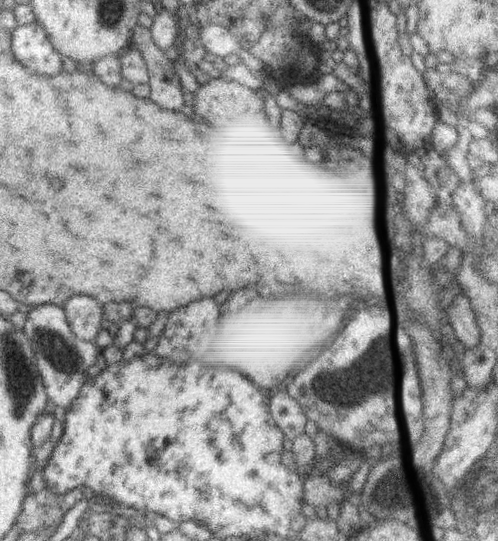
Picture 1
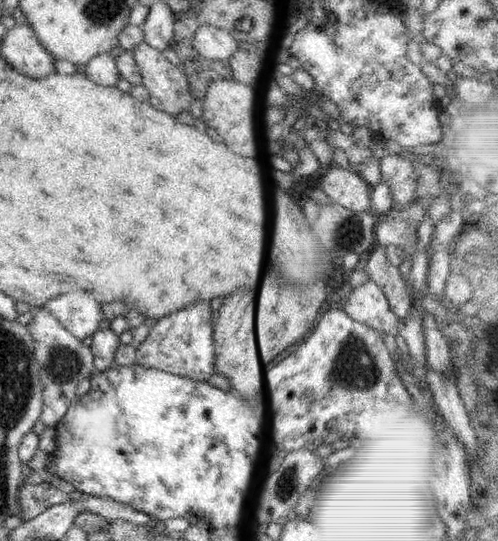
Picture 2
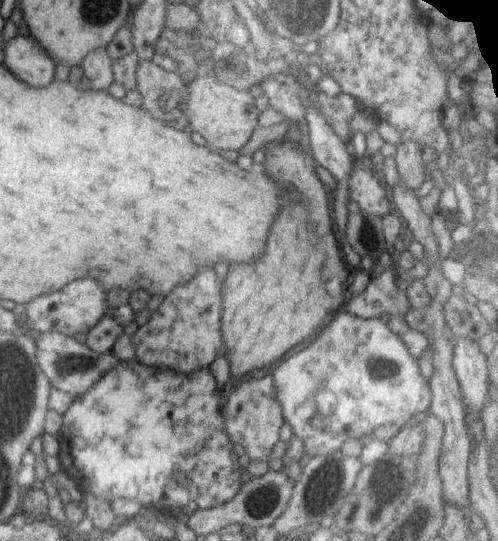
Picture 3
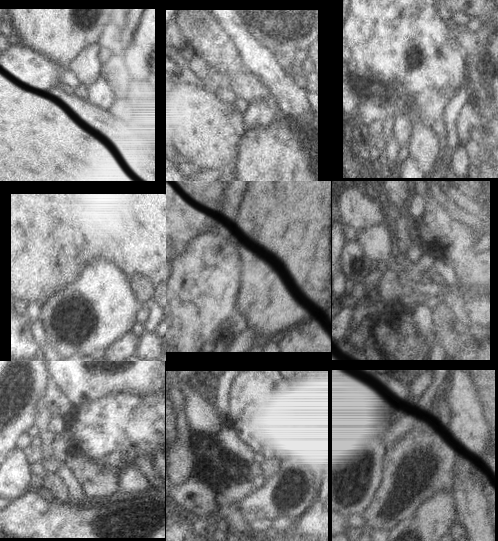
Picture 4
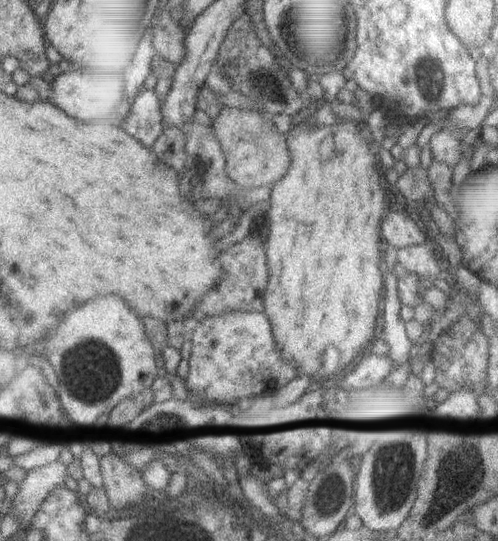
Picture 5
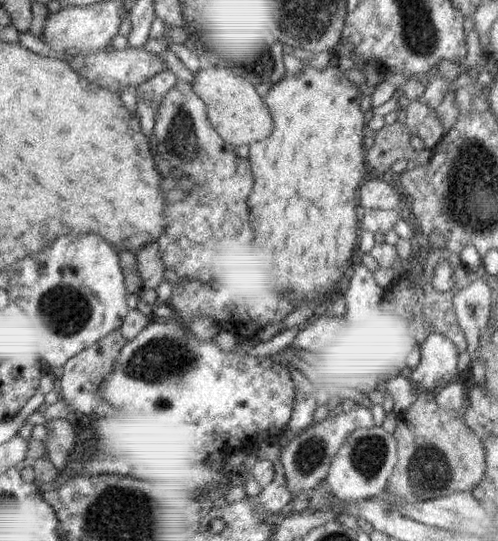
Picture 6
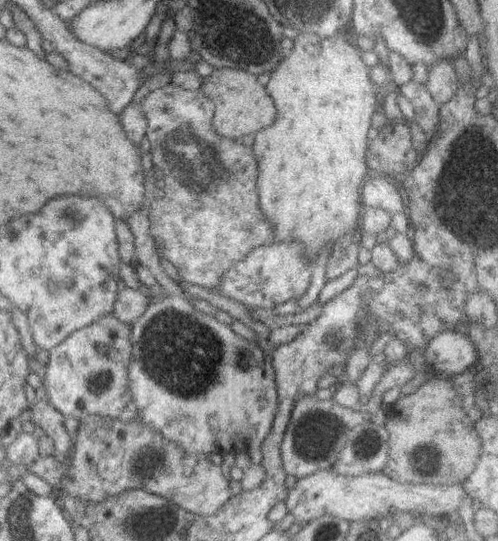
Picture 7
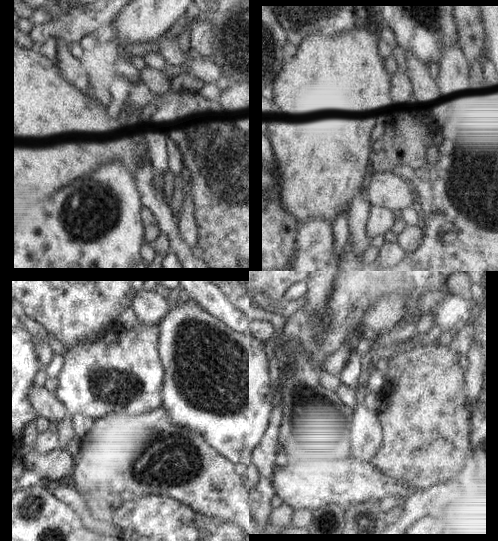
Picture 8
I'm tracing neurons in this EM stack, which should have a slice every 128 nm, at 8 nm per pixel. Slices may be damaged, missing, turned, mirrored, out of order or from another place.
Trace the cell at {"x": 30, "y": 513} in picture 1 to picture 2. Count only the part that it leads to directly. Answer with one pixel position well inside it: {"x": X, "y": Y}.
{"x": 33, "y": 498}

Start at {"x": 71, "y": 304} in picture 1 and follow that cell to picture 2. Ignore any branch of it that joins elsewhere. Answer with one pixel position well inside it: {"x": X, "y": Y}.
{"x": 79, "y": 312}

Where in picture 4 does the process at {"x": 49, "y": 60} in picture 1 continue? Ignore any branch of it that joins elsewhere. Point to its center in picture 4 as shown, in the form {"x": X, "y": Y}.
{"x": 33, "y": 71}

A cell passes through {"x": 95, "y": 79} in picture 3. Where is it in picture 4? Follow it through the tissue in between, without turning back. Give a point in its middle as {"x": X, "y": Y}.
{"x": 87, "y": 66}

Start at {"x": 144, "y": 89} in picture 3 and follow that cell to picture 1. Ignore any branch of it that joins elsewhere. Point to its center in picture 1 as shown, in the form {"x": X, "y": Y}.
{"x": 166, "y": 90}

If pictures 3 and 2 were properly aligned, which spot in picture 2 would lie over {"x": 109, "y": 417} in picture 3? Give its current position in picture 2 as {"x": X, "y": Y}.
{"x": 124, "y": 422}

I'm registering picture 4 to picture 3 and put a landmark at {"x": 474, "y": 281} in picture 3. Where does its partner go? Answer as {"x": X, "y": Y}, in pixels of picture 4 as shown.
{"x": 461, "y": 298}

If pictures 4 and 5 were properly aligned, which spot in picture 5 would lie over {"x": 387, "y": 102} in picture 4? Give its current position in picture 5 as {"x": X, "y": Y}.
{"x": 402, "y": 132}

